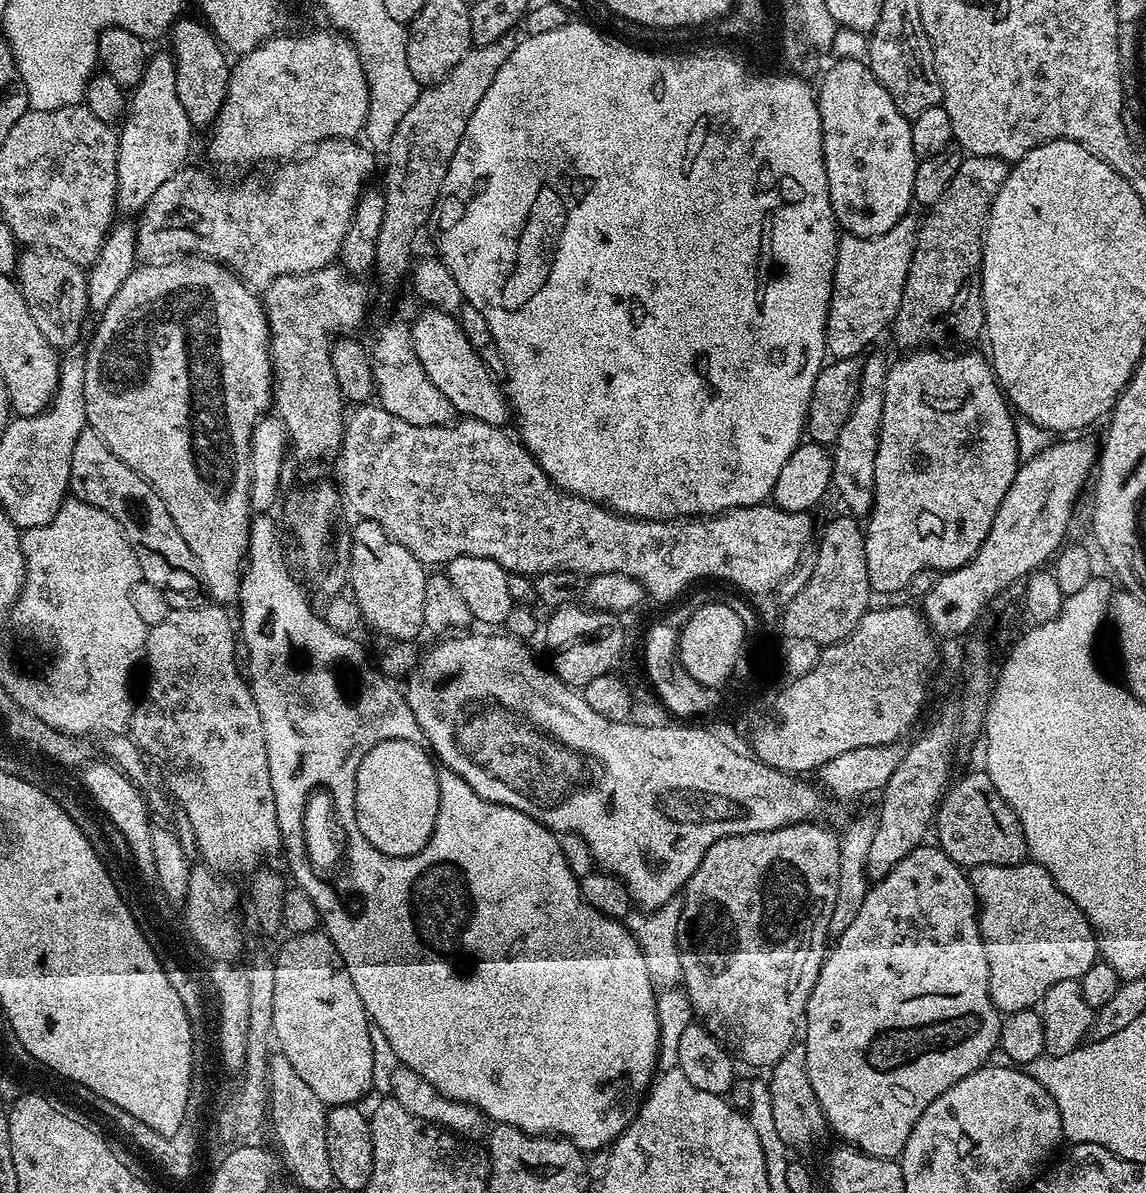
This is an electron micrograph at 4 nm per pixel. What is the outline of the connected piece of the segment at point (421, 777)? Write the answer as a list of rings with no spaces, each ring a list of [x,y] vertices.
[[[390,739],[365,752],[355,776],[352,818],[372,848],[387,856],[412,856],[424,848],[437,820],[437,767],[415,741]]]

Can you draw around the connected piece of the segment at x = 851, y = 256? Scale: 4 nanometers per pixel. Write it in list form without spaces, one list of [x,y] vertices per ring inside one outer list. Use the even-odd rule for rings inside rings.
[[[915,215],[902,217],[894,230],[886,230],[881,236],[861,238],[844,234],[836,241],[836,273],[832,276],[832,301],[828,307],[828,327],[826,329],[826,352],[829,357],[851,360],[859,357],[863,348],[872,344],[872,336],[880,336],[889,331],[896,319],[898,306],[902,302],[902,290],[910,270],[910,262],[916,245],[918,220]]]

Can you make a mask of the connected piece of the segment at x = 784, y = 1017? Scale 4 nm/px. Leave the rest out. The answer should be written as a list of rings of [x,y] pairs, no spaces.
[[[816,822],[791,824],[778,830],[769,832],[755,832],[741,836],[727,836],[710,846],[698,862],[698,870],[688,879],[682,889],[682,903],[680,905],[680,921],[676,927],[678,950],[680,951],[680,975],[682,988],[687,993],[692,1004],[695,1019],[703,1024],[705,1030],[726,1049],[737,1061],[749,1064],[752,1068],[770,1070],[790,1050],[790,1046],[797,1043],[798,1029],[805,1019],[808,1010],[808,999],[816,985],[820,967],[824,965],[824,958],[830,948],[830,914],[834,914],[834,898],[838,898],[838,850],[840,842],[837,833],[823,828]]]

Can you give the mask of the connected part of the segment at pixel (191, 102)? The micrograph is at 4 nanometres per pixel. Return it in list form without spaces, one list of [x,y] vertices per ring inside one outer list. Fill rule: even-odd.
[[[181,18],[172,25],[172,48],[170,55],[176,62],[176,81],[178,82],[178,102],[182,102],[182,110],[186,110],[186,118],[190,118],[193,129],[211,129],[217,114],[222,110],[222,102],[228,89],[230,60],[223,44],[203,19],[187,20]]]

